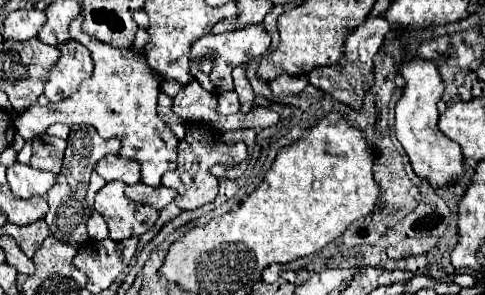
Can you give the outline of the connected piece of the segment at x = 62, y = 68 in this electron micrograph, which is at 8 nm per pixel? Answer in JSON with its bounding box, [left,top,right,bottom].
[44,41,92,103]

